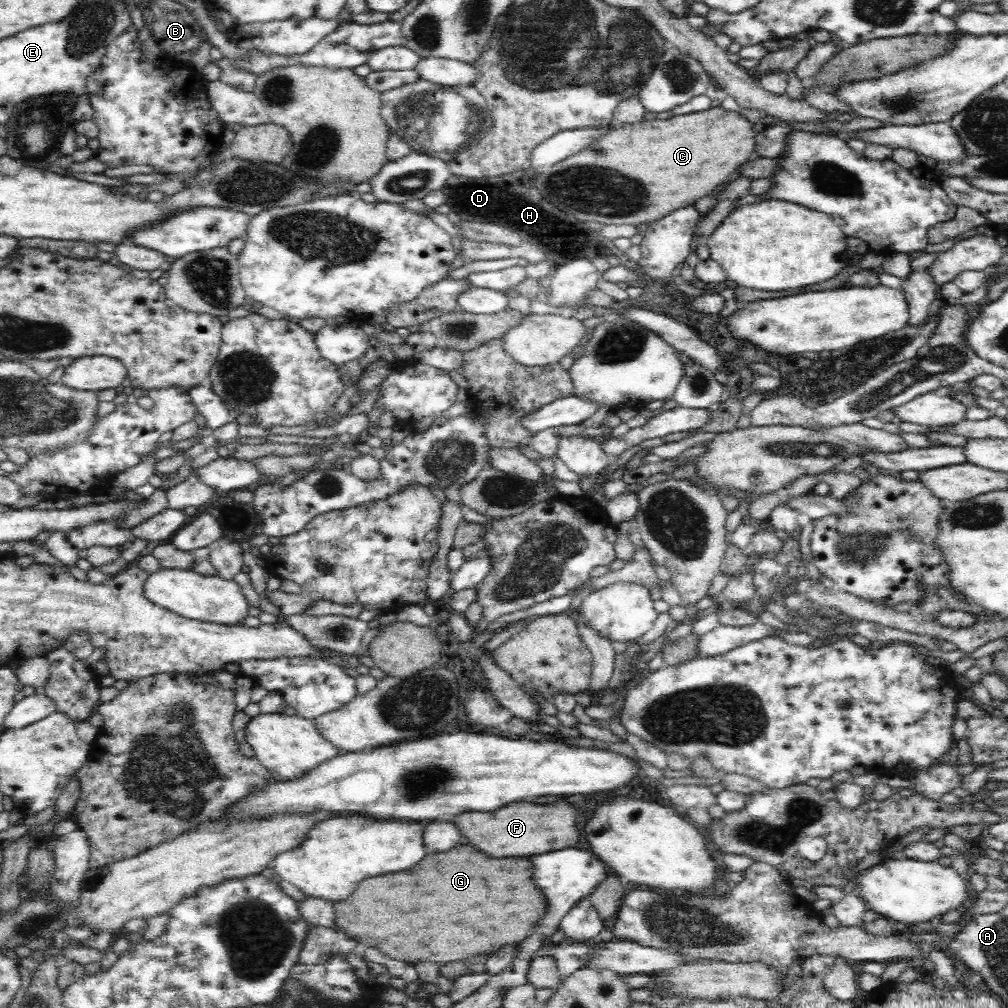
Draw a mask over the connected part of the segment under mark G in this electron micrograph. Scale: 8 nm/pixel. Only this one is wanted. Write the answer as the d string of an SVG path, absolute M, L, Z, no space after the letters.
M468 844L442 854L428 854L410 870L364 880L358 884L350 900L338 904L326 901L334 906L336 928L342 928L354 940L364 942L364 946L374 946L390 954L390 958L404 962L456 962L498 950L504 944L518 944L528 936L532 926L536 926L538 918L547 911L546 900L536 888L532 888L530 868L530 862L524 858L488 858Z

